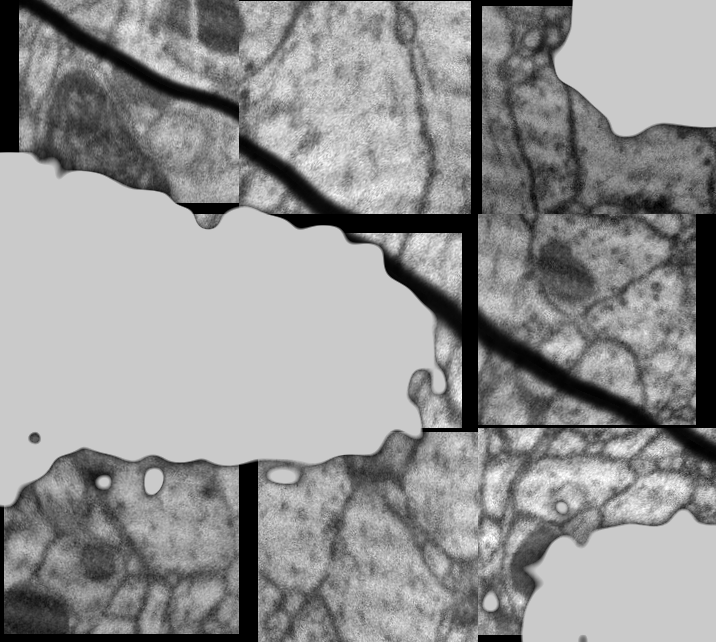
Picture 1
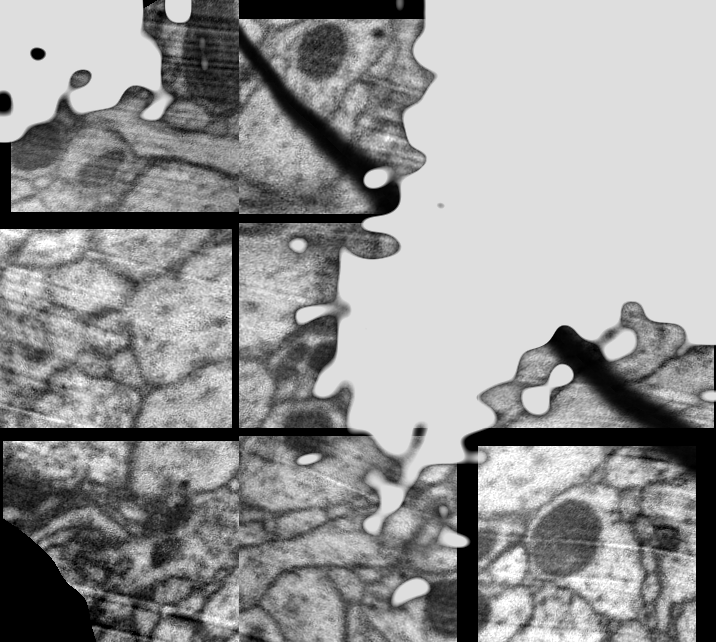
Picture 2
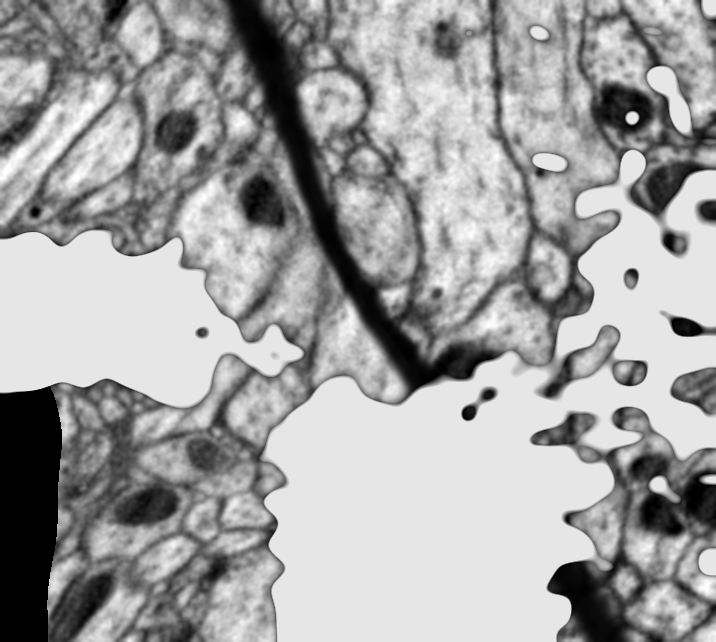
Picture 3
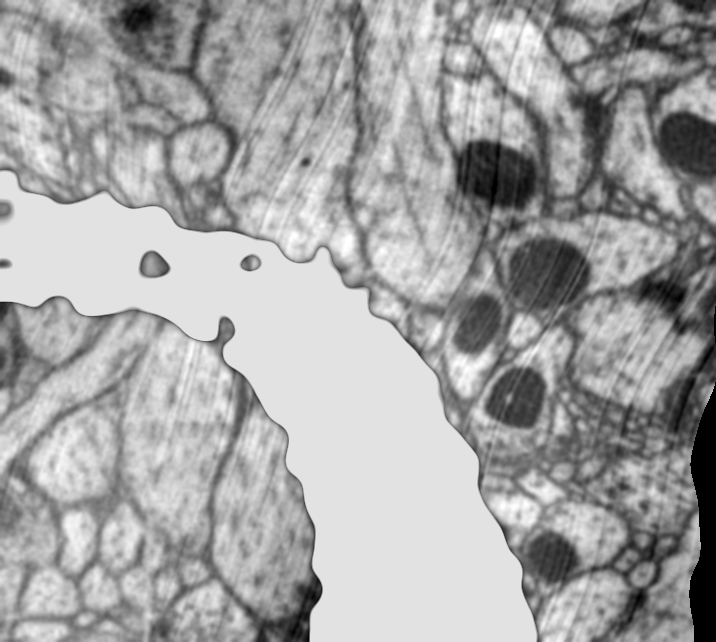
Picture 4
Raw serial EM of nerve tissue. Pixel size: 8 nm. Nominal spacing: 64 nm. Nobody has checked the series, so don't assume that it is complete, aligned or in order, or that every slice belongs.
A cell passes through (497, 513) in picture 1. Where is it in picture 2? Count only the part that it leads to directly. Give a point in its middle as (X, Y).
(298, 523)

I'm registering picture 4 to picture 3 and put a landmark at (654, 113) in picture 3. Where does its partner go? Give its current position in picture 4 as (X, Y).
(525, 177)

